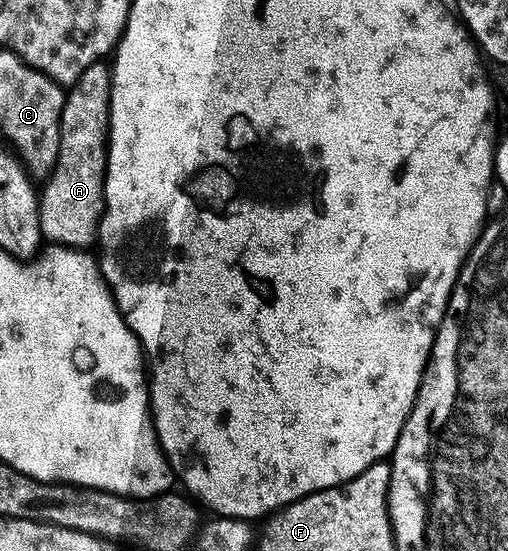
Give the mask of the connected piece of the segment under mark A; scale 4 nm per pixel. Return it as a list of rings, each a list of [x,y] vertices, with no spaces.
[[[96,61],[67,90],[60,112],[60,142],[56,166],[38,193],[40,231],[51,244],[84,249],[93,244],[104,213],[104,167],[108,161],[108,107],[111,68]]]

